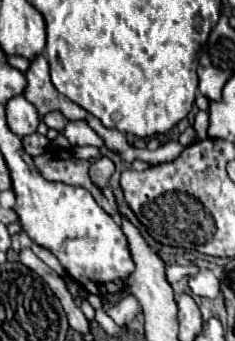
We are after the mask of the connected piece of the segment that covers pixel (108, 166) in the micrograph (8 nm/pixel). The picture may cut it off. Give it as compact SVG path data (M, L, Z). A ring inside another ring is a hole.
M101 158L101 160L97 160L97 162L91 166L89 176L91 176L91 180L93 180L99 188L103 188L103 184L109 182L109 178L113 176L113 172L115 172L115 164L113 164L109 158Z

